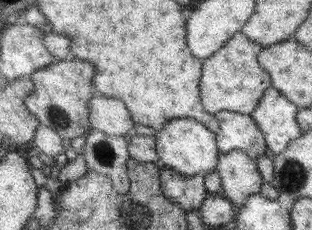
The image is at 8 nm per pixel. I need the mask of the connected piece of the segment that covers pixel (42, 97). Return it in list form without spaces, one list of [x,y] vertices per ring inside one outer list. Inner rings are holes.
[[[77,58],[60,59],[48,67],[32,73],[35,90],[26,99],[27,109],[40,124],[52,128],[63,139],[86,135],[92,128],[89,123],[89,104],[94,93],[93,78],[96,70],[90,62]]]

